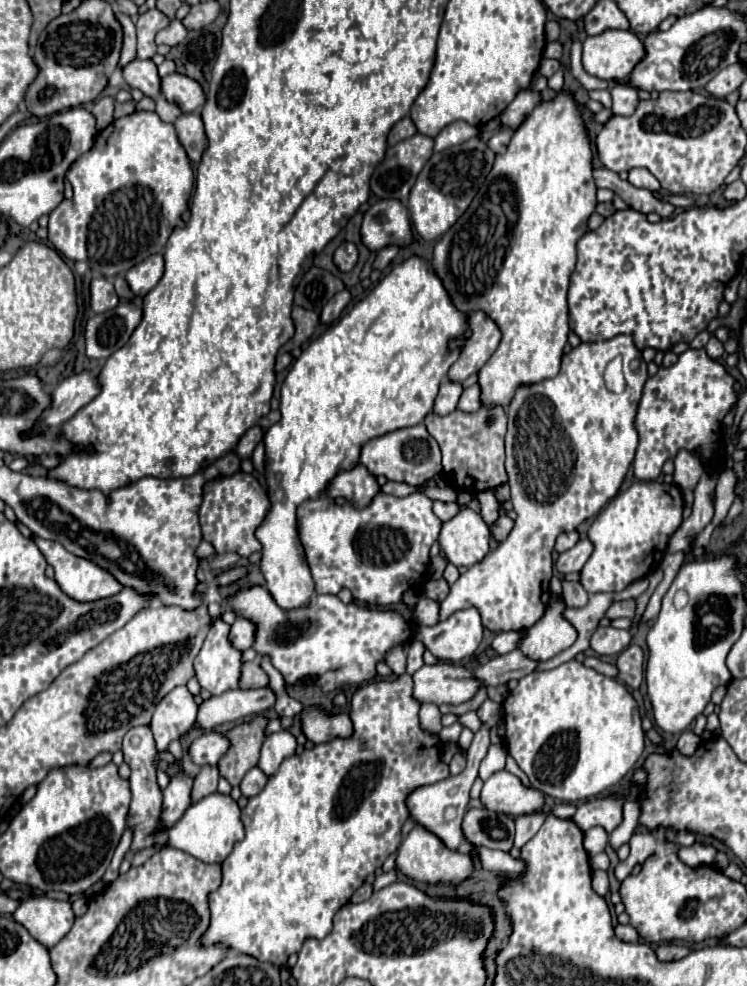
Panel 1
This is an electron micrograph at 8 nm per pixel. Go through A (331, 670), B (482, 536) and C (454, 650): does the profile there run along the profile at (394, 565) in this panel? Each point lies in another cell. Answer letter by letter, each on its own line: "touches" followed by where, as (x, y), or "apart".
A: touches (327, 594)
B: touches (440, 531)
C: apart

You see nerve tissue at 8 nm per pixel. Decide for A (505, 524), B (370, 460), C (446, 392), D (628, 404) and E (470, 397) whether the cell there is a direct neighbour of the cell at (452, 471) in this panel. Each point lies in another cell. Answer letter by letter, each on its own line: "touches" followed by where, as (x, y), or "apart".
A: apart
B: touches (437, 444)
C: touches (444, 414)
D: touches (504, 445)
E: touches (468, 412)

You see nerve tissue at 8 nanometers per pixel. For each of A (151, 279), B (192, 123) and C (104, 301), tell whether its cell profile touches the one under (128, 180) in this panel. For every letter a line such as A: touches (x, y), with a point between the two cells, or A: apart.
A: touches (142, 260)
B: touches (182, 144)
C: touches (104, 276)

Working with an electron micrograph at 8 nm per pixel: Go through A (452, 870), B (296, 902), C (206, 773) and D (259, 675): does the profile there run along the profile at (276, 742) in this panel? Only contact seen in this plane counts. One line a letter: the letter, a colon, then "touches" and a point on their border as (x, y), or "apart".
A: apart
B: touches (280, 764)
C: apart
D: apart

